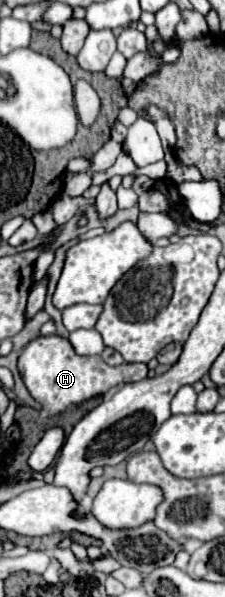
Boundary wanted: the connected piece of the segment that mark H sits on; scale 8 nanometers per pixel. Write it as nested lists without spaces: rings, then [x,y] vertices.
[[[53,334],[39,336],[23,348],[19,356],[19,372],[27,390],[43,406],[43,410],[67,410],[83,400],[105,394],[111,386],[147,378],[147,364],[109,366],[101,360],[101,356],[79,356],[67,338]]]

